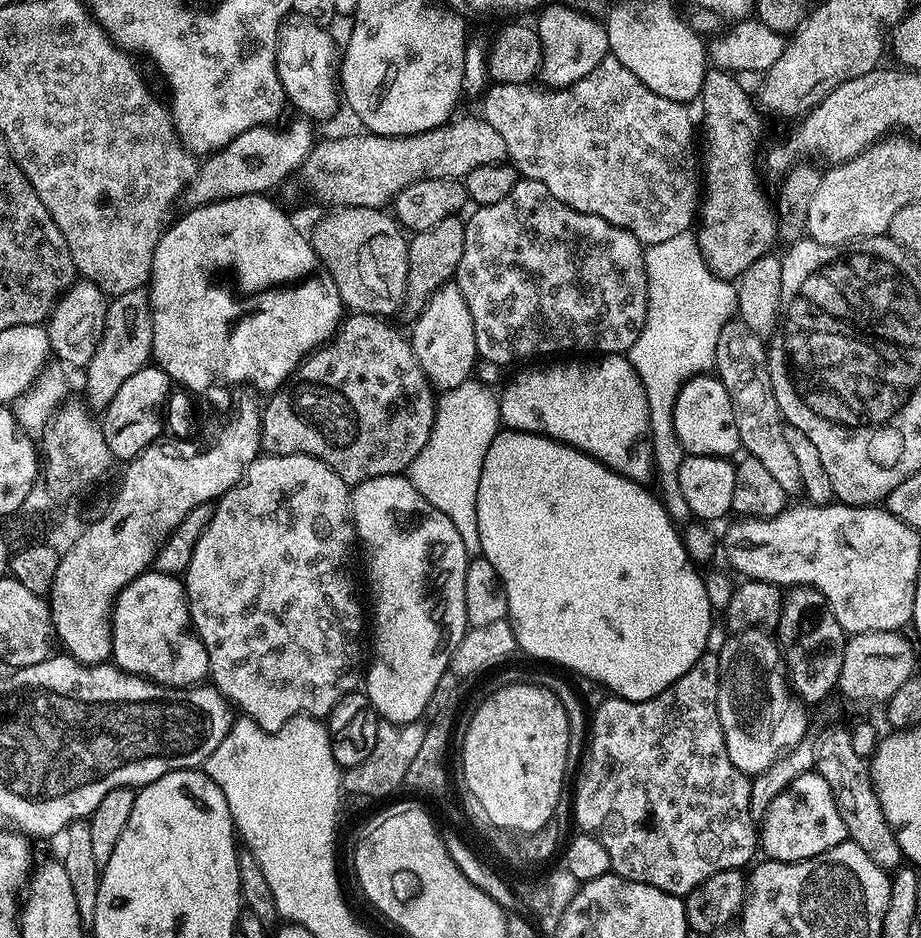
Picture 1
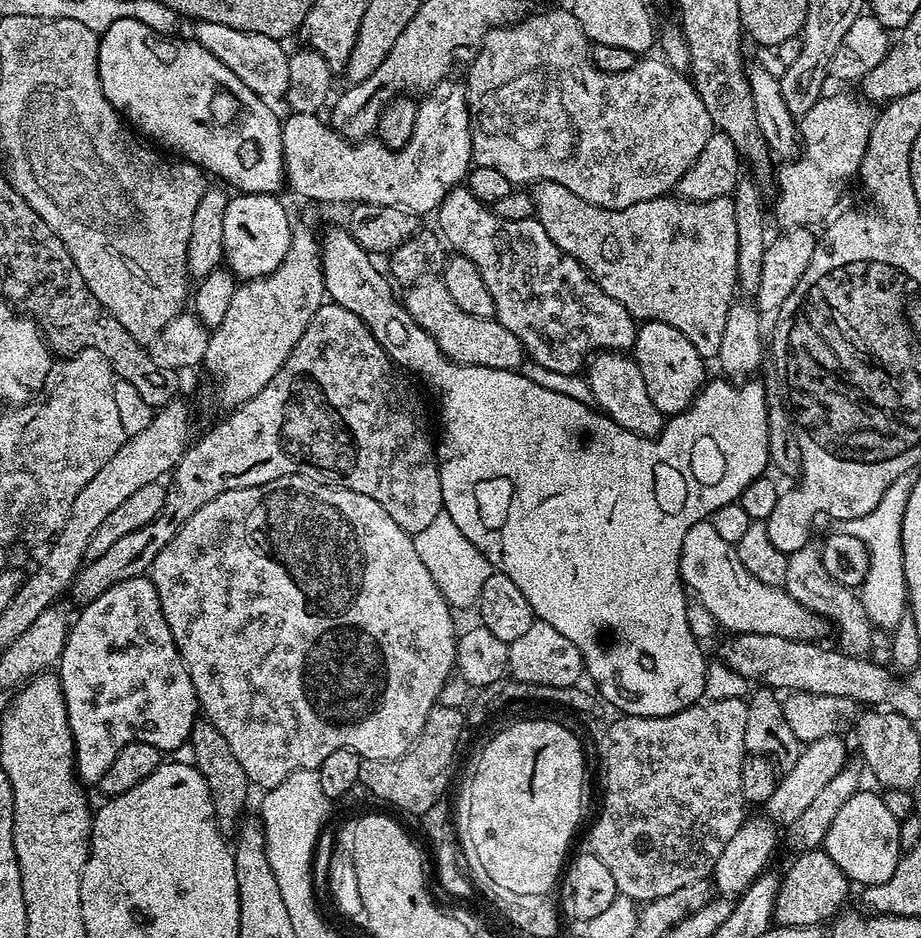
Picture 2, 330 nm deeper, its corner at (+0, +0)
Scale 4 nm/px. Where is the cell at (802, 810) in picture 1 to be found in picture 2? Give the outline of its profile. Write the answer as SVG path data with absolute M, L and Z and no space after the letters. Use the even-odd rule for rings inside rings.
M859 790L834 815L822 848L830 854L830 858L834 858L838 870L842 870L842 874L846 874L853 885L885 884L890 874L894 874L902 855L899 826L898 816L888 809L888 804L882 797Z

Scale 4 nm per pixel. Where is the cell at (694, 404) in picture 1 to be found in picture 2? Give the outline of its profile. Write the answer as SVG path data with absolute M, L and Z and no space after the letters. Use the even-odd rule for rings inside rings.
M646 320L637 327L634 359L642 370L646 391L654 401L654 406L658 406L658 410L668 418L686 411L706 383L705 357L700 356L698 350L694 350L686 334L674 330L674 326L666 326L666 322Z

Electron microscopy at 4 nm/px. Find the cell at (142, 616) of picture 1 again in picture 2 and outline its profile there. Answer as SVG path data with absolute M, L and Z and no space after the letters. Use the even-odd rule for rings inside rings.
M139 576L126 582L118 582L118 586L110 586L94 602L83 605L79 609L80 617L71 621L67 640L64 643L64 649L60 655L58 665L58 677L60 679L61 689L64 692L65 704L68 707L69 728L72 731L73 746L75 748L75 771L76 775L85 785L99 785L101 778L110 769L111 763L118 757L119 752L128 743L149 743L154 746L161 754L168 754L175 748L180 748L189 743L192 728L198 719L198 705L196 702L196 691L194 682L190 682L190 674L186 670L184 660L180 657L178 646L170 634L170 626L162 614L160 599L156 593L156 588L152 585L151 579Z

